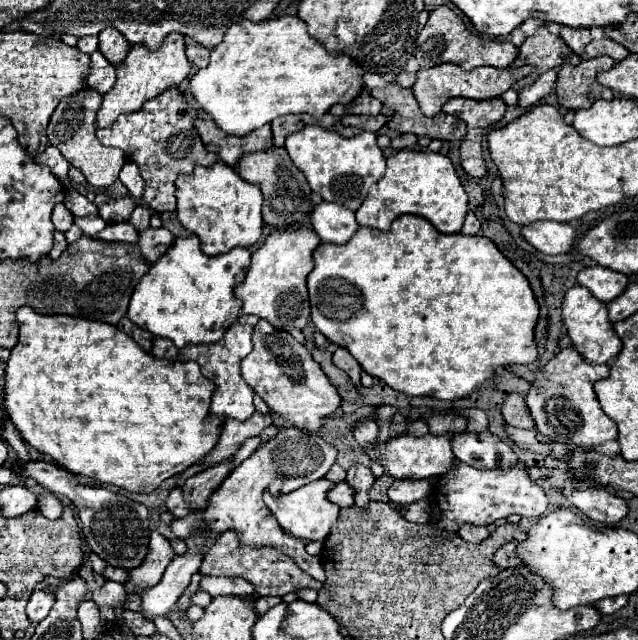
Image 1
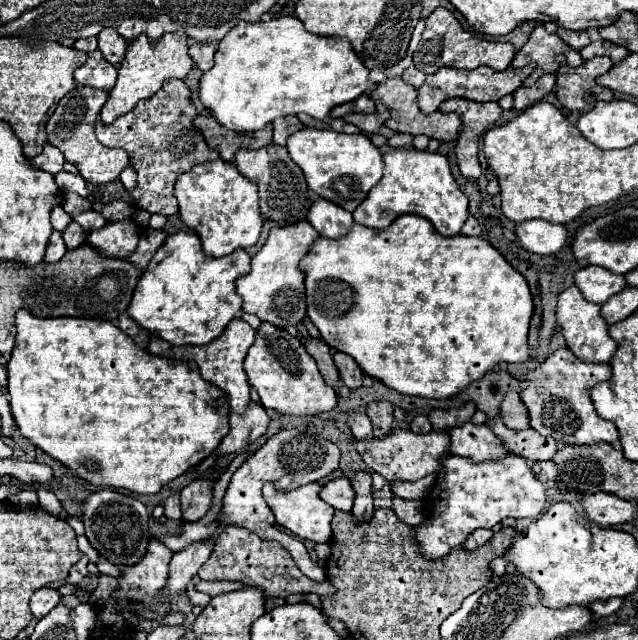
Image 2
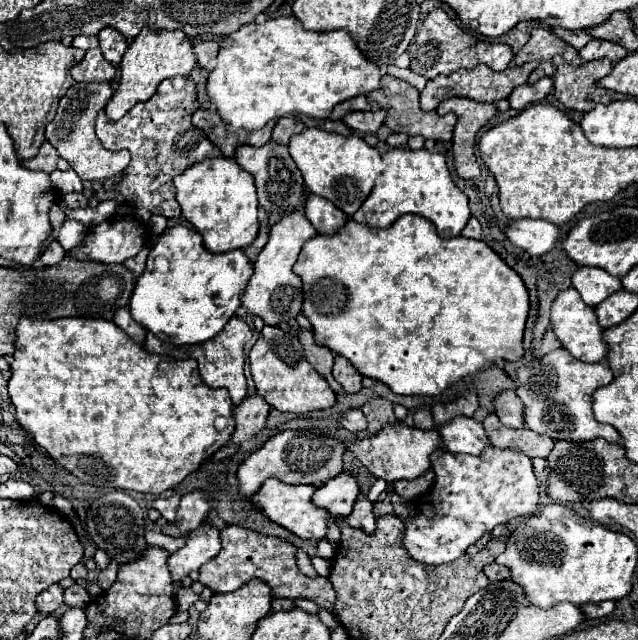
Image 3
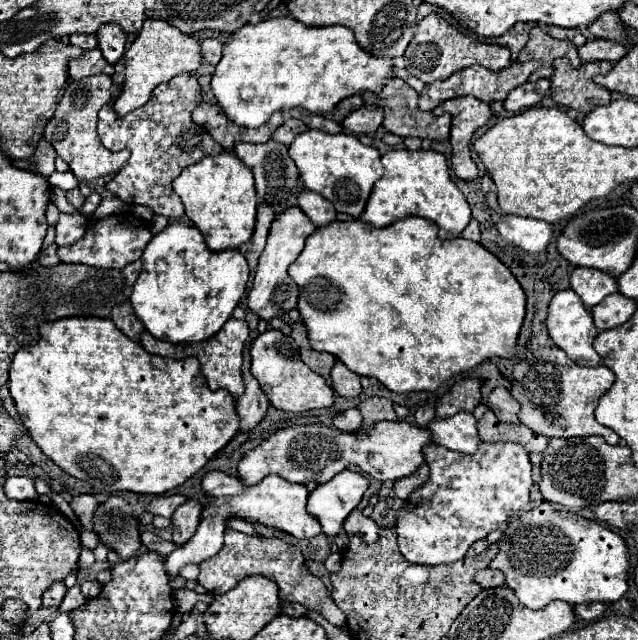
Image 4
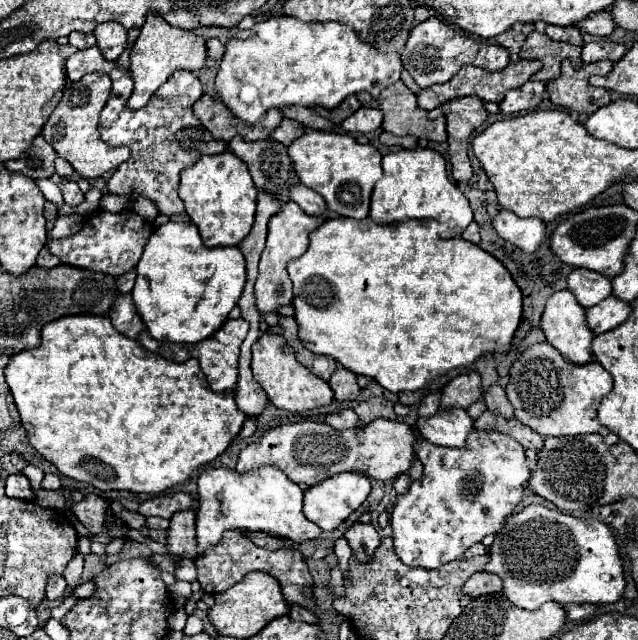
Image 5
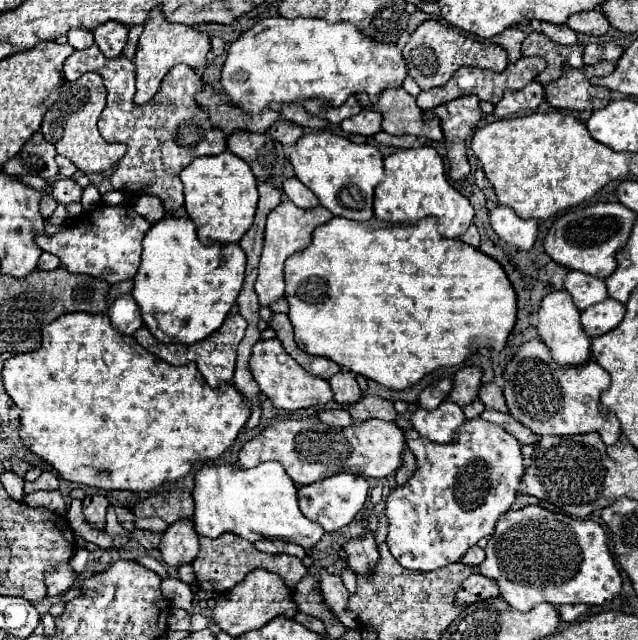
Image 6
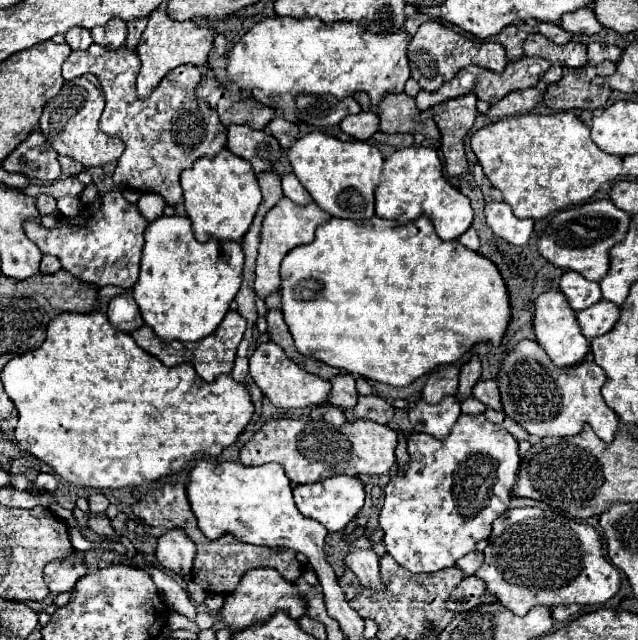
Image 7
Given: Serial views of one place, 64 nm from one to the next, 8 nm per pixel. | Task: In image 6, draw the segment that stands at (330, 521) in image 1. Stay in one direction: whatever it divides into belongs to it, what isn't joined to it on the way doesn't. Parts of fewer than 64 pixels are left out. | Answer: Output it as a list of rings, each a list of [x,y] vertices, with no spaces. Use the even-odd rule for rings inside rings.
[[[264,462],[250,470],[236,466],[202,466],[194,476],[194,526],[200,536],[218,538],[224,532],[240,534],[256,542],[260,538],[280,538],[302,548],[312,548],[324,534],[320,524],[308,520],[298,506],[298,488],[278,462]]]

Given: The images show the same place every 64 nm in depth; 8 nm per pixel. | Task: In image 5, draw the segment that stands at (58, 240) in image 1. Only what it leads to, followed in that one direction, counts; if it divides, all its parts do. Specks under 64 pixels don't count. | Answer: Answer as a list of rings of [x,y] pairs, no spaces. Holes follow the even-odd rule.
[[[42,248],[42,250],[40,250],[40,254],[38,254],[36,264],[38,264],[40,268],[52,268],[52,266],[60,264],[60,260],[58,260],[58,258],[48,250],[48,248]]]

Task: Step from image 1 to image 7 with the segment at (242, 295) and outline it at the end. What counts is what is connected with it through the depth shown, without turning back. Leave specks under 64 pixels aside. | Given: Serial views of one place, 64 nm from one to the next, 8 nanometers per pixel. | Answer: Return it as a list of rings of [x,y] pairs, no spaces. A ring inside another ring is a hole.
[[[282,198],[264,218],[262,222],[262,234],[260,234],[260,250],[258,250],[258,260],[256,260],[256,294],[260,298],[270,296],[272,292],[280,292],[280,264],[284,260],[284,256],[302,244],[308,244],[314,240],[314,232],[316,228],[326,222],[328,218],[332,218],[328,212],[324,212],[320,206],[306,204],[306,206],[298,206],[288,198]]]

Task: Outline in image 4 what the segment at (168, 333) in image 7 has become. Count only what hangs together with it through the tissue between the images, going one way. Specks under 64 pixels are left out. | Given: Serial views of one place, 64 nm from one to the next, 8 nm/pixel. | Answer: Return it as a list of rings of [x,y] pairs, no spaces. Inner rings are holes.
[[[180,222],[168,224],[156,234],[148,242],[142,260],[144,268],[132,288],[130,304],[152,336],[172,344],[212,338],[240,304],[250,278],[248,262],[240,250],[212,252],[198,228]]]

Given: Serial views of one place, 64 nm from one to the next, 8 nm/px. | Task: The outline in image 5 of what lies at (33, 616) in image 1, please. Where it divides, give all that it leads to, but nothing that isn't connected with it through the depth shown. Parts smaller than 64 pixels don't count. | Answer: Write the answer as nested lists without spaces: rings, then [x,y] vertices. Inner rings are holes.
[[[52,576],[46,586],[46,600],[60,600],[66,596],[66,580],[64,576]]]

